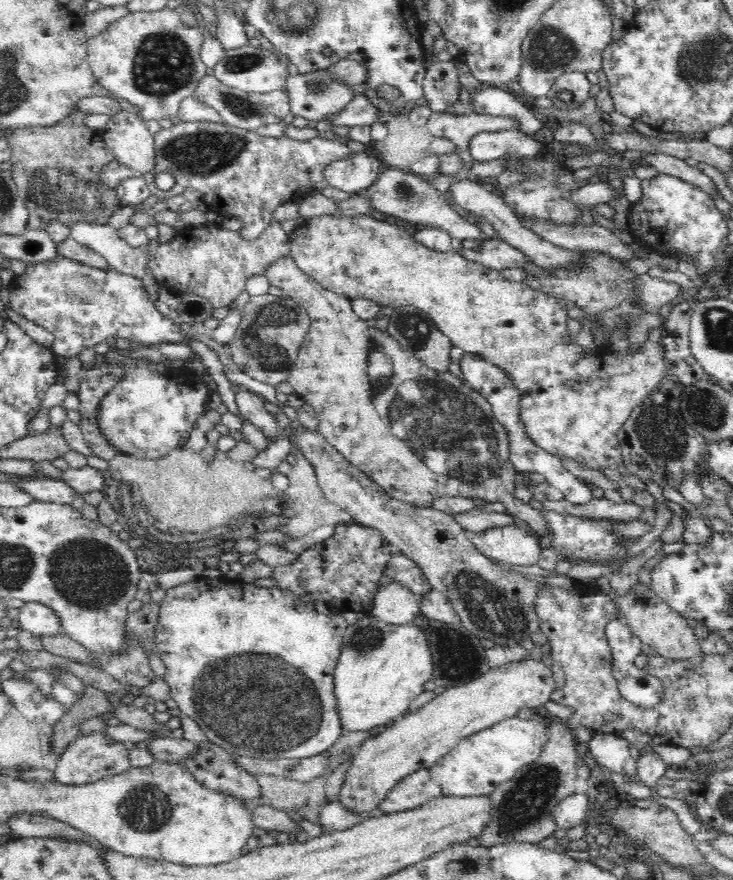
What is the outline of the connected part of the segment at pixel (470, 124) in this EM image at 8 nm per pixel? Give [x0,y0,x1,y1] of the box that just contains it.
[425,112,520,178]

